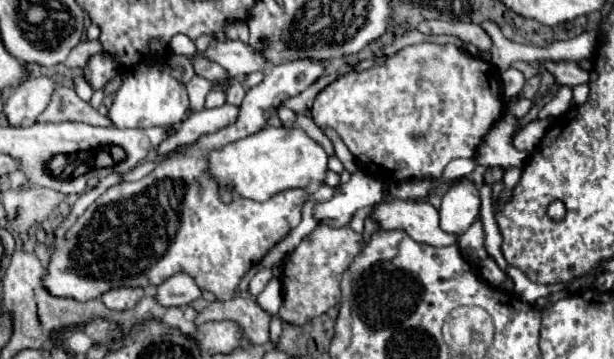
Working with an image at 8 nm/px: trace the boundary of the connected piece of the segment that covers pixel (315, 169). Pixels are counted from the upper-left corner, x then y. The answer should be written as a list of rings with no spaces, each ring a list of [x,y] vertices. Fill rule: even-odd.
[[[267,125],[265,129],[261,129],[255,135],[249,135],[241,141],[235,141],[227,147],[223,147],[221,151],[213,151],[209,155],[209,163],[211,163],[211,173],[217,179],[219,185],[233,185],[235,193],[253,201],[267,201],[271,195],[285,191],[285,189],[297,189],[297,187],[307,187],[311,181],[325,181],[325,173],[327,173],[327,153],[325,149],[315,143],[301,127],[271,127]]]

